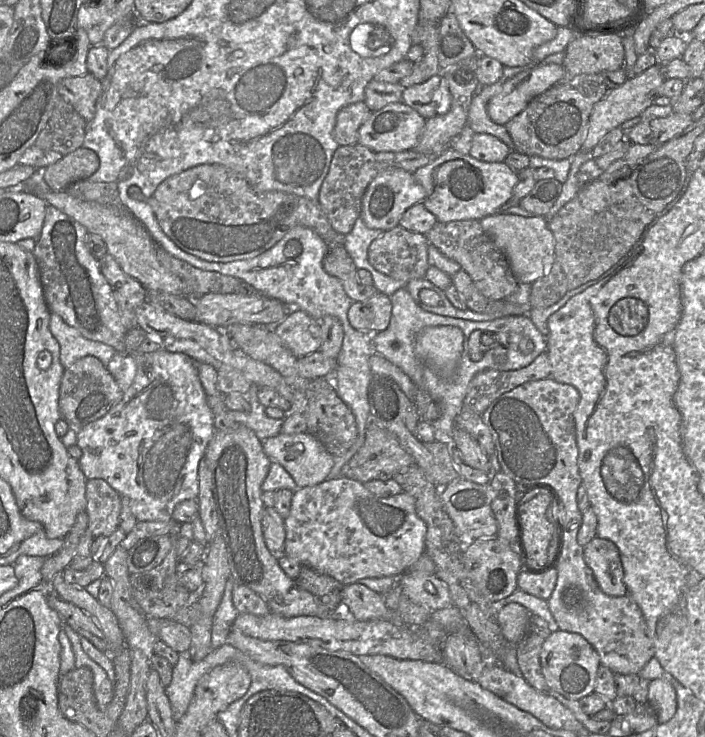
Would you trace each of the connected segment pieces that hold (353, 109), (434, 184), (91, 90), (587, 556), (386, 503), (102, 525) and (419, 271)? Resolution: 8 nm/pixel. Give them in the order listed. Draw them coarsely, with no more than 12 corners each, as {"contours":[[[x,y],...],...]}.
{"contours":[[[364,101],[343,107],[333,137],[339,146],[358,143],[372,111]],[[447,149],[413,173],[439,222],[496,214],[518,172]],[[87,72],[64,78],[59,94],[87,121],[102,81]],[[594,537],[583,556],[605,594],[628,593],[620,553]],[[293,492],[283,555],[344,586],[425,553],[412,496]],[[103,479],[86,482],[87,530],[119,528],[121,496]],[[396,226],[368,250],[369,263],[404,284],[425,278],[429,242]]]}

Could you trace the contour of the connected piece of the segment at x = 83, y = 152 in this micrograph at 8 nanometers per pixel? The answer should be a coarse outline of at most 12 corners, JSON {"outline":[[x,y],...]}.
{"outline":[[82,146],[44,168],[51,190],[87,180],[99,165]]}

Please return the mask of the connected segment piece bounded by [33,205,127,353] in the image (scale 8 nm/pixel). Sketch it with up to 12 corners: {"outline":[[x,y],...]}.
{"outline":[[47,205],[36,259],[45,302],[84,338],[126,353],[87,229]]}

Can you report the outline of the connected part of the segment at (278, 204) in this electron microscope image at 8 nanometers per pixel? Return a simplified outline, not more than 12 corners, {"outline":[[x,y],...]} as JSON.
{"outline":[[219,164],[168,177],[149,204],[182,251],[252,259],[295,226],[344,237],[318,200],[257,191]]}

